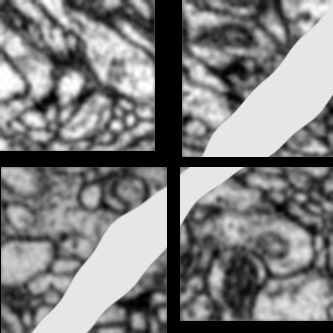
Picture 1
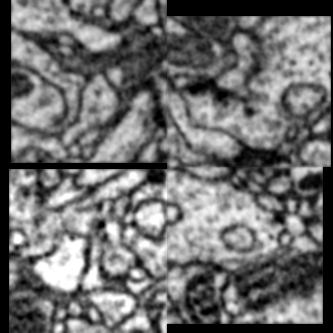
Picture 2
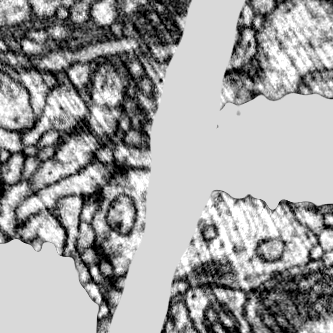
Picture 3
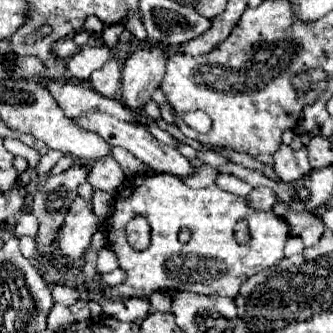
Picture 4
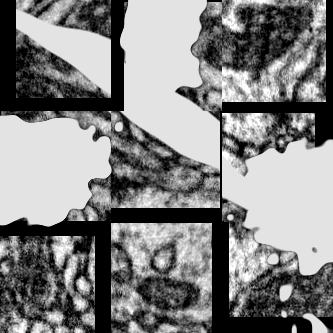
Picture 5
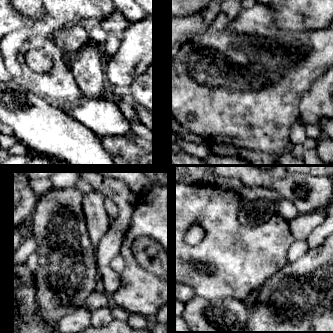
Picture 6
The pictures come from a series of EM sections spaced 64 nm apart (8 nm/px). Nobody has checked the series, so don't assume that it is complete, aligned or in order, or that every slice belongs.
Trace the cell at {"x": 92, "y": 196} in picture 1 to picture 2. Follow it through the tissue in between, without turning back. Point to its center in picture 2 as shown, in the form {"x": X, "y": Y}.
{"x": 113, "y": 230}

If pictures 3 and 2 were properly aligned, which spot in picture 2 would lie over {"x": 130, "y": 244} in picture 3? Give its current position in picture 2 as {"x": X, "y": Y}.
{"x": 159, "y": 251}

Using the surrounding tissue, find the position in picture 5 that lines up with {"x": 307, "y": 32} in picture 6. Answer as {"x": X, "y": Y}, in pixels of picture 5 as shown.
{"x": 305, "y": 4}

